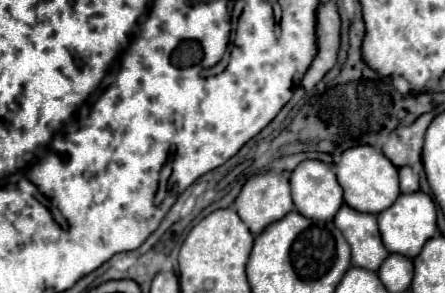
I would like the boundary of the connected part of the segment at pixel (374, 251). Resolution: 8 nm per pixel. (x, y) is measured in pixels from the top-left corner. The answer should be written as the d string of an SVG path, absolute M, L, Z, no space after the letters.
M344 203L334 217L334 223L352 247L352 265L378 271L388 257L388 251L382 245L376 215L360 213Z

